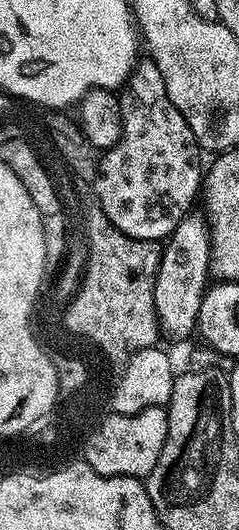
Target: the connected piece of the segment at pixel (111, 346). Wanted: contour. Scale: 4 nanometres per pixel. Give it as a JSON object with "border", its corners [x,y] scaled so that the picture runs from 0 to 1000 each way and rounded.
{"border":[[[410,400],[393,402],[393,445],[368,453],[368,464],[377,464],[377,483],[360,489],[360,521],[343,526],[343,543],[305,551],[310,562],[322,570],[305,577],[280,575],[293,583],[289,609],[293,617],[305,617],[318,625],[356,626],[364,632],[381,632],[423,647],[427,655],[444,657],[444,662],[460,664],[460,670],[477,670],[477,677],[527,677],[531,672],[586,666],[586,658],[619,658],[649,653],[665,645],[669,626],[661,623],[661,600],[653,598],[653,583],[644,581],[644,547],[653,545],[653,515],[669,508],[669,492],[678,491],[678,468],[682,460],[653,451],[615,451],[598,458],[569,458],[561,453],[515,451],[490,438],[464,434],[444,425],[444,415],[427,413]]]}

